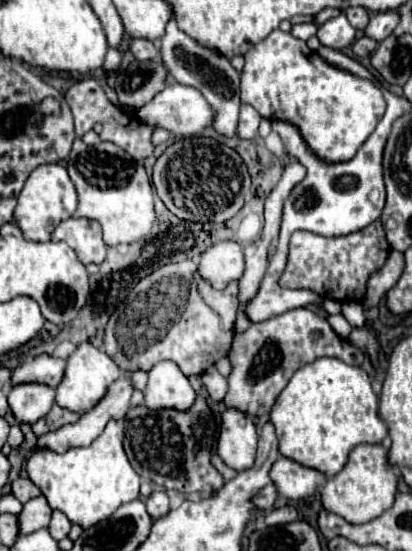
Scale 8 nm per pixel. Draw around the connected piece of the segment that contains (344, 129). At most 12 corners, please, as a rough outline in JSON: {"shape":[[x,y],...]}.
{"shape":[[274,29],[246,55],[242,103],[350,161],[386,111],[370,79]]}

